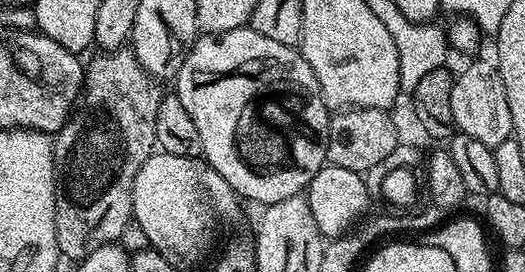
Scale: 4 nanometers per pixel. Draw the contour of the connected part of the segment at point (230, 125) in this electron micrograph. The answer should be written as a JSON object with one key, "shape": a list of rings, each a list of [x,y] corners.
{"shape":[[[250,26],[230,30],[229,32],[218,33],[216,35],[201,35],[196,43],[188,49],[187,56],[184,57],[180,73],[174,81],[174,94],[182,102],[182,107],[190,114],[198,134],[202,138],[202,156],[208,164],[230,186],[236,191],[236,195],[245,201],[253,200],[259,206],[267,206],[274,202],[282,202],[282,198],[301,195],[307,189],[310,181],[316,177],[318,170],[326,167],[328,158],[328,121],[330,119],[330,109],[322,98],[322,90],[318,86],[318,78],[314,78],[314,70],[310,70],[310,62],[299,50],[291,44],[273,42],[271,38],[265,38],[263,34],[258,34]]]}

